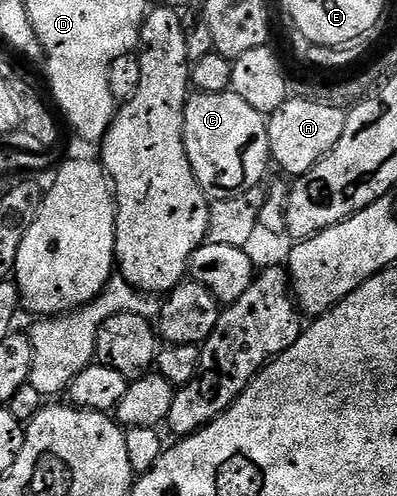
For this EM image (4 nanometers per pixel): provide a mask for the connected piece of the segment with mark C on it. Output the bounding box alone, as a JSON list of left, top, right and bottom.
[183,89,271,200]

